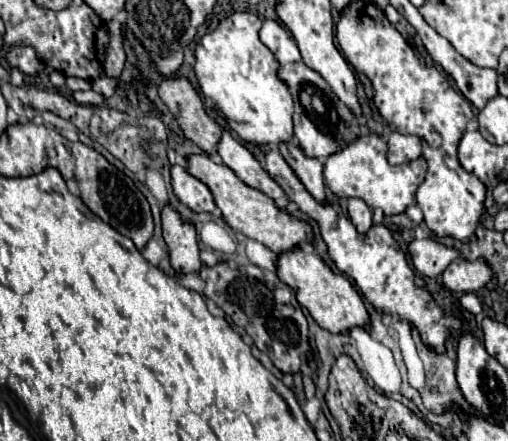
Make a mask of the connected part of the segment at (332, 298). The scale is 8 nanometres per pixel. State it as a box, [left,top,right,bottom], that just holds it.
[276,247,368,333]

